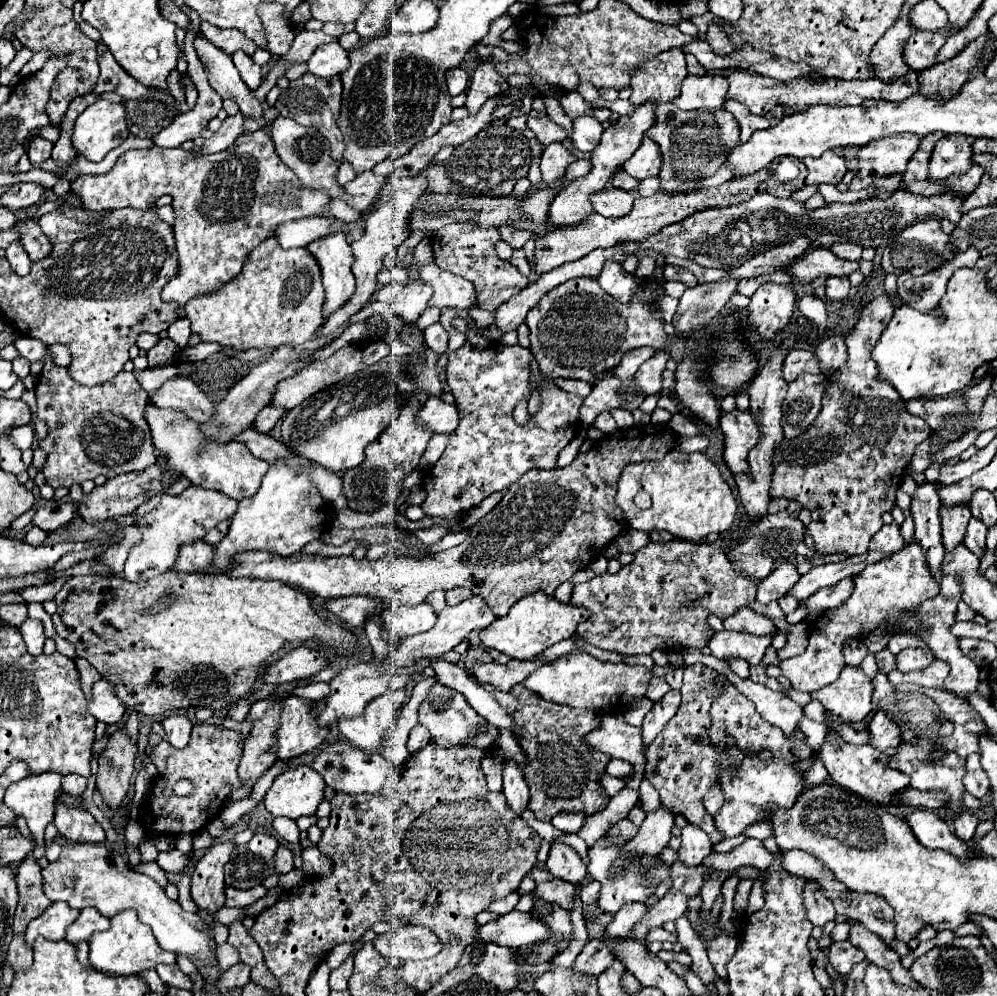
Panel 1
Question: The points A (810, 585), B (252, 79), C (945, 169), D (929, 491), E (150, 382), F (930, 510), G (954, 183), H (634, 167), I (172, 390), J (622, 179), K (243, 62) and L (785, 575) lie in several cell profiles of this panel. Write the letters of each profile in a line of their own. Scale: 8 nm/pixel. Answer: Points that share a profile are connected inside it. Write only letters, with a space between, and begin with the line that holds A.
A
B K
C
D F
E
G
H
I
J
L

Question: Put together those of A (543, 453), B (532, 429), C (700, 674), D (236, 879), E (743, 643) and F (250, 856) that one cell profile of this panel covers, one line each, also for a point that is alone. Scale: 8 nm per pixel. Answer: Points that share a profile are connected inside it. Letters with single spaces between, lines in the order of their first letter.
A B
C
D F
E

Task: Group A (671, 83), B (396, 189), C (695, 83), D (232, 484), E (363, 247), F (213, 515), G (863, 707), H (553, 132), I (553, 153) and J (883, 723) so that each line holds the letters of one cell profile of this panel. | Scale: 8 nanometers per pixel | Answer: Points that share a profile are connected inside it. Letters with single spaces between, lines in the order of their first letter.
A
B E
C
D
F
G
H
I
J

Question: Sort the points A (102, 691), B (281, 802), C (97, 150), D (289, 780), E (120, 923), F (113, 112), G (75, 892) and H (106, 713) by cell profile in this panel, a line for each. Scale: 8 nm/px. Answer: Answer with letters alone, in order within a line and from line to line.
A H
B D
C F
E
G

